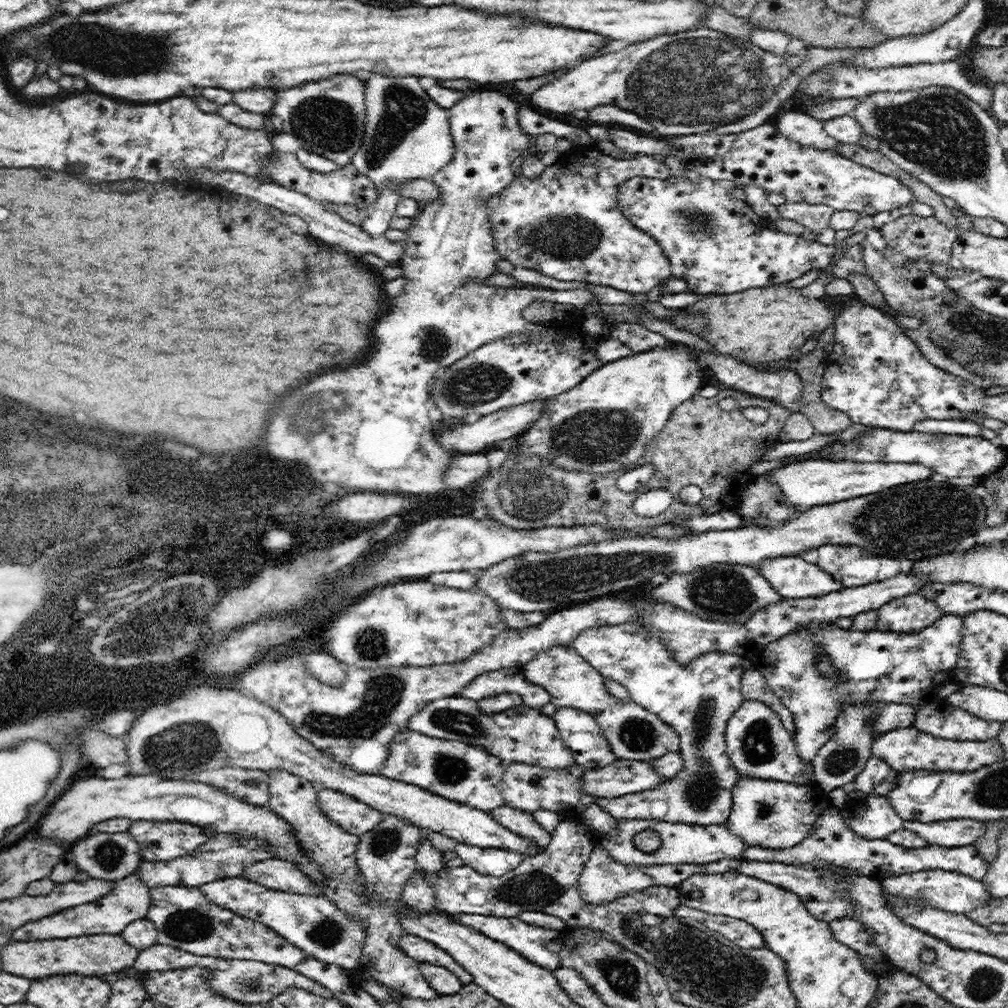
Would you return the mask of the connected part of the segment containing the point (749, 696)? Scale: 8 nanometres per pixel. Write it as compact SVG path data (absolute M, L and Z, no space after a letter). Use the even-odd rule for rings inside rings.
M755 668L743 672L741 695L744 702L760 702L772 708L780 715L783 726L788 729L789 734L796 734L793 714L782 705L782 702L779 702L767 680Z

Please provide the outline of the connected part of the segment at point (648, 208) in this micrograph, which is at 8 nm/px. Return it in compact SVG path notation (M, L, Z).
M701 172L696 180L682 174L671 174L666 178L632 176L619 184L616 198L624 217L660 245L668 259L671 276L686 280L687 293L723 295L782 285L806 276L810 270L822 271L835 260L838 254L834 244L821 244L816 239L808 242L800 234L782 231L775 222L756 214L746 200L736 198L736 187L733 180L716 180Z

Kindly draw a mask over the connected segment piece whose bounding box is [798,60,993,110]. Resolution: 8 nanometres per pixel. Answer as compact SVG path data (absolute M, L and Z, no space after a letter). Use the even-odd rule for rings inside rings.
M938 60L938 62L916 62L916 64L886 64L886 66L866 66L863 62L845 61L830 64L813 70L804 78L798 90L808 96L824 96L832 99L857 99L864 94L878 91L913 90L931 85L952 86L966 93L972 100L978 101L985 110L989 110L993 99L993 87L982 82L971 83L955 60Z

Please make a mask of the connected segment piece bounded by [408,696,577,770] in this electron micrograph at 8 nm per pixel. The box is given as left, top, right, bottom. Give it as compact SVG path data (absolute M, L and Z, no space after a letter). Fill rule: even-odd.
M462 696L439 698L427 704L422 712L416 713L411 718L408 728L421 732L429 738L454 740L468 746L480 747L500 759L500 762L504 765L518 763L519 765L538 766L540 769L564 770L577 764L570 749L562 740L555 718L553 715L546 714L541 708L529 708L525 705L519 705L502 712L488 713L480 706L479 701Z

